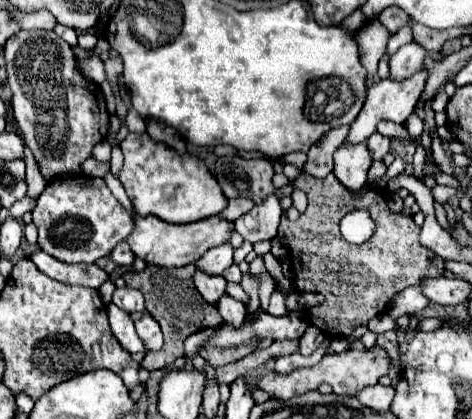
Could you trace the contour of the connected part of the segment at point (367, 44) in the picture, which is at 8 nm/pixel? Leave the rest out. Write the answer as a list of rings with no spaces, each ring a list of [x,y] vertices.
[[[379,20],[367,22],[355,36],[359,42],[359,48],[361,48],[361,62],[367,68],[369,82],[377,74],[377,62],[387,50],[389,36],[391,34],[387,32],[387,28],[383,28],[383,24],[379,24]]]

